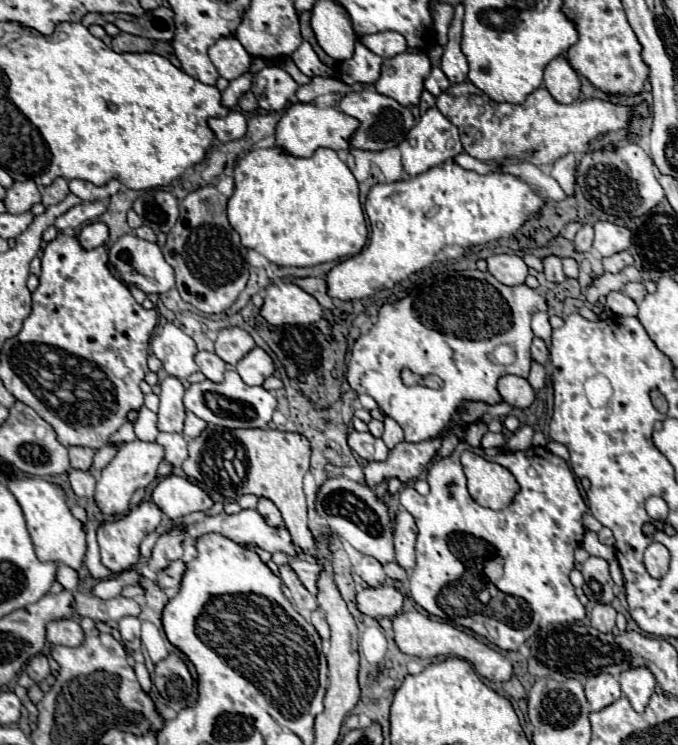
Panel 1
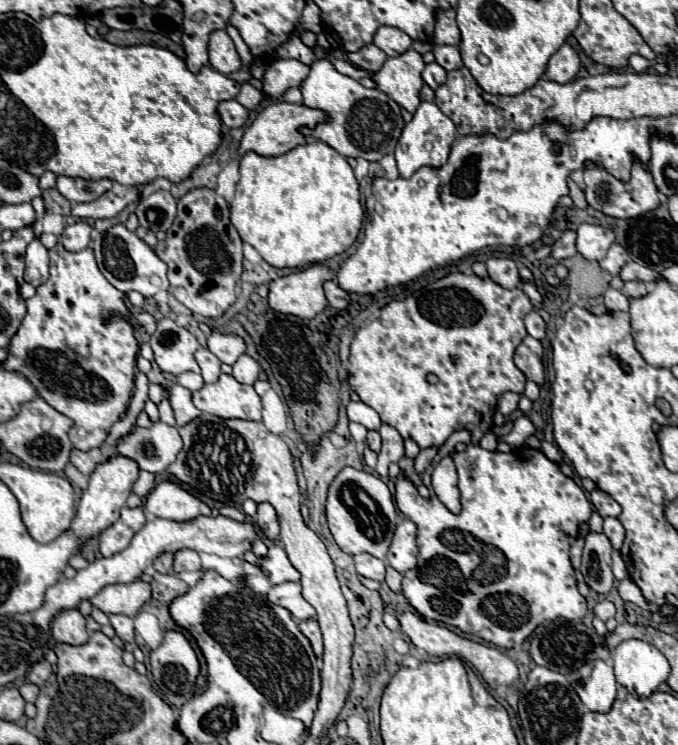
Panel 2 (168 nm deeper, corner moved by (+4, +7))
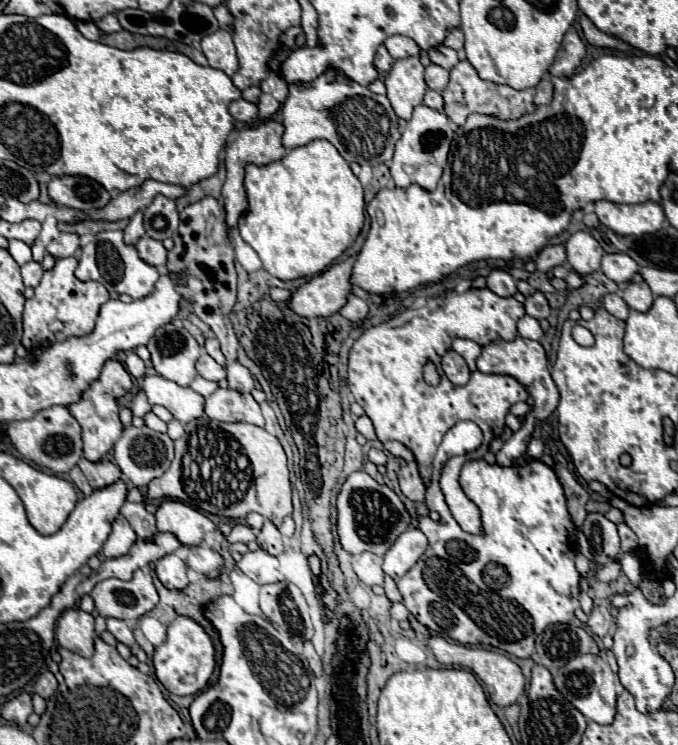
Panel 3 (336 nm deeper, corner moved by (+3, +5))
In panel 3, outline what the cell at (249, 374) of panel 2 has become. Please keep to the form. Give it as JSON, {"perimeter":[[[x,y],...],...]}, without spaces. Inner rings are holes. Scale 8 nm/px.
{"perimeter":[[[227,363],[227,381],[229,389],[235,389],[239,393],[249,393],[255,387],[255,381],[241,363]]]}

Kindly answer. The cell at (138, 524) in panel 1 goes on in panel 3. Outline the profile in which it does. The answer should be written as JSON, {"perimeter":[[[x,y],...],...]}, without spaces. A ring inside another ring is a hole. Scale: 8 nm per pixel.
{"perimeter":[[[119,515],[115,521],[113,521],[113,531],[109,535],[109,539],[105,541],[103,545],[103,553],[105,557],[119,557],[119,555],[125,555],[131,545],[137,541],[137,535],[135,531],[131,531],[131,525],[127,523],[127,519],[123,515]]]}

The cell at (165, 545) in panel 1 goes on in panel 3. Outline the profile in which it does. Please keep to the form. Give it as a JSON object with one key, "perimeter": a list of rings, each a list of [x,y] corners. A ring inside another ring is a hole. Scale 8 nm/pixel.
{"perimeter":[[[171,553],[171,555],[165,555],[161,557],[157,563],[155,563],[155,573],[159,577],[159,581],[169,589],[169,591],[181,591],[187,587],[187,565],[185,561]]]}

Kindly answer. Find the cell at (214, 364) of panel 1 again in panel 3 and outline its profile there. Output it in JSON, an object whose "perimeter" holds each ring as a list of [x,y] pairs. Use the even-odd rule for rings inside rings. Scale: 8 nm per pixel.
{"perimeter":[[[205,351],[197,359],[195,367],[197,367],[197,373],[201,377],[205,377],[207,381],[221,381],[221,379],[225,379],[225,367],[219,365],[215,359],[211,359]]]}

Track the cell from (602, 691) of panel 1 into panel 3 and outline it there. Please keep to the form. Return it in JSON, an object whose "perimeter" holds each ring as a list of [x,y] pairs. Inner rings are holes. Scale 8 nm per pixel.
{"perimeter":[[[577,655],[569,659],[563,667],[553,675],[553,683],[557,691],[577,709],[587,721],[595,721],[599,725],[609,725],[616,715],[617,677],[613,675],[609,663],[599,655]]]}

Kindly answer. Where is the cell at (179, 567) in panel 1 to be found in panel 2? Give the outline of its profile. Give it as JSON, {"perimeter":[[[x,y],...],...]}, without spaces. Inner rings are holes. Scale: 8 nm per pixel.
{"perimeter":[[[182,549],[182,551],[174,553],[174,565],[172,565],[174,575],[178,575],[182,571],[198,571],[198,569],[202,569],[202,565],[200,565],[200,557],[196,551]]]}

